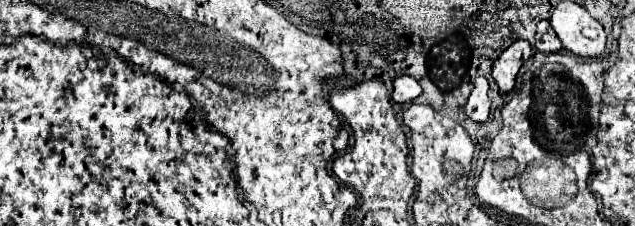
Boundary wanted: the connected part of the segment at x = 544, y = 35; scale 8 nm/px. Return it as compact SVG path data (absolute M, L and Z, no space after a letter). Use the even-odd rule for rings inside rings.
M546 20L538 22L538 30L536 30L536 50L540 52L560 52L562 44L558 42L558 36L554 34L554 30L550 30L550 24Z

